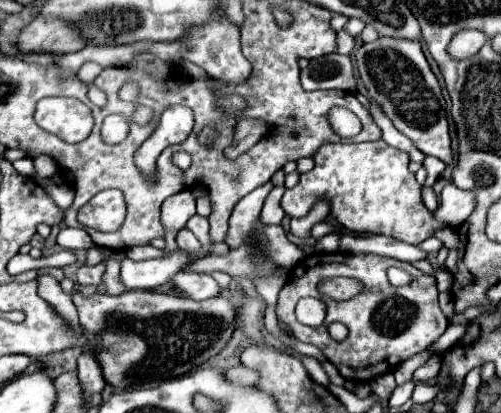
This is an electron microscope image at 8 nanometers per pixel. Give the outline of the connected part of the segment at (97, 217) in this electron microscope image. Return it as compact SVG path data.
M103 190L101 200L91 200L79 210L77 220L87 226L95 228L99 232L115 232L121 228L127 214L125 196L121 190Z

